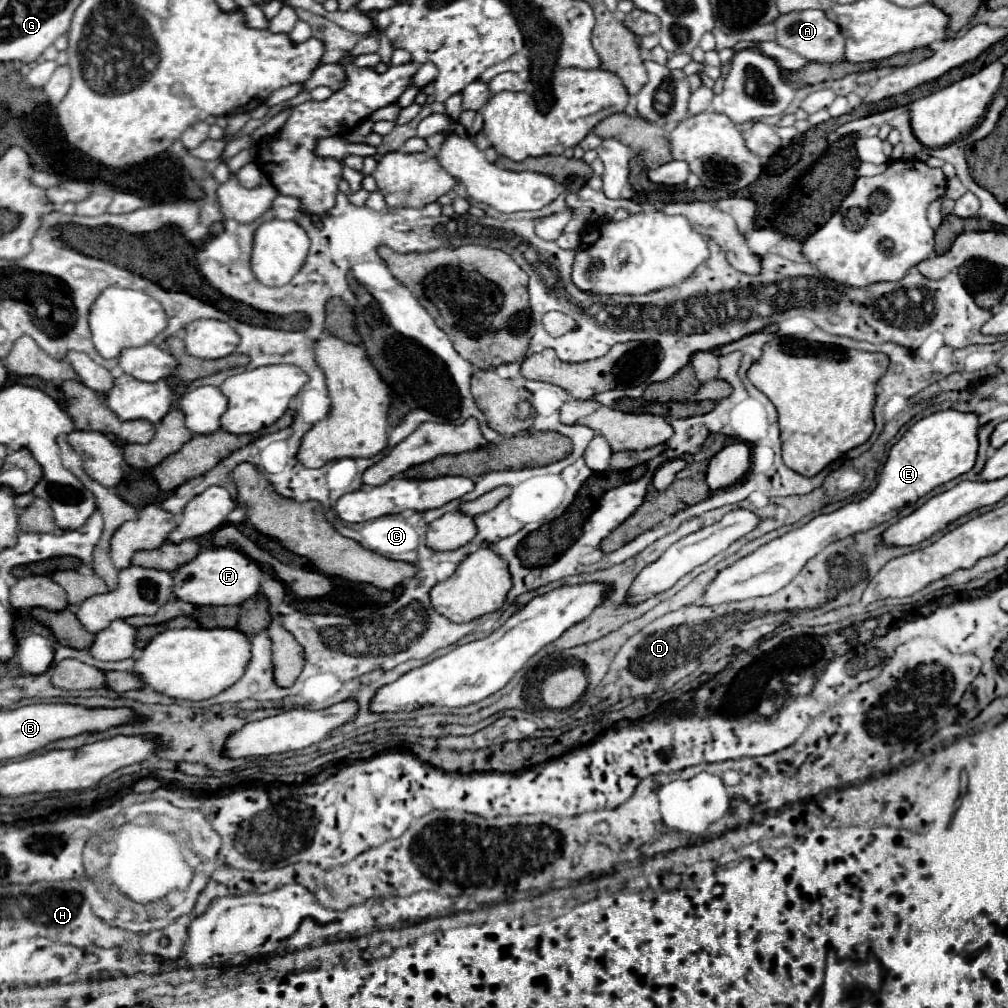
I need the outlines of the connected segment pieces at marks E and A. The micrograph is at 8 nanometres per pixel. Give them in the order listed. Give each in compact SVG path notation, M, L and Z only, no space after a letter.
M955 409L937 411L921 421L917 421L909 431L891 447L887 463L879 475L879 483L863 501L849 503L835 513L819 515L811 519L807 525L791 529L783 537L777 537L765 545L761 545L755 553L735 561L717 573L717 577L709 583L703 593L699 605L711 607L729 601L743 601L751 597L771 595L793 581L793 577L803 569L803 565L823 551L829 543L839 541L843 537L855 535L859 531L873 529L889 519L893 519L905 505L917 503L923 495L931 493L939 485L967 473L973 469L977 451L979 451L979 415L977 413L961 413Z
M791 11L785 15L779 15L773 21L777 29L777 43L807 61L819 61L819 63L835 63L843 59L843 35L839 33L839 27L825 17L823 11Z

